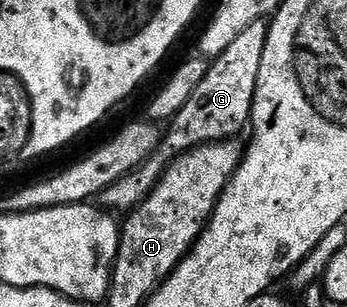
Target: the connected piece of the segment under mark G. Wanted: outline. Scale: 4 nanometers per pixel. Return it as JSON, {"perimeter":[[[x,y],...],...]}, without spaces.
{"perimeter":[[[264,20],[251,23],[251,27],[247,27],[247,31],[243,31],[243,35],[239,35],[223,55],[212,58],[203,83],[195,87],[195,95],[191,95],[191,99],[187,99],[183,108],[168,122],[167,132],[159,146],[160,156],[172,158],[190,149],[198,149],[200,145],[236,138],[237,132],[250,124],[259,63],[263,63],[263,47],[268,34],[269,27]]]}

